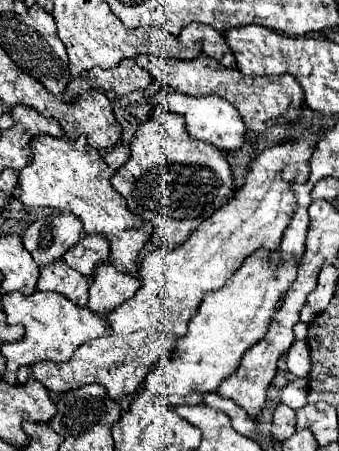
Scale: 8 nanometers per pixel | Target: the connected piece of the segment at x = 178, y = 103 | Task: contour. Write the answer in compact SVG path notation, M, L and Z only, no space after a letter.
M168 92L168 94L156 94L150 98L150 104L166 104L172 112L178 112L180 116L184 116L186 120L186 130L194 140L200 142L208 142L214 148L218 148L220 152L234 152L242 146L244 136L246 136L246 126L240 118L240 114L236 114L236 108L230 106L230 102L226 102L224 98L216 98L216 96L204 96L204 98L192 98L188 94L180 94L180 92Z

